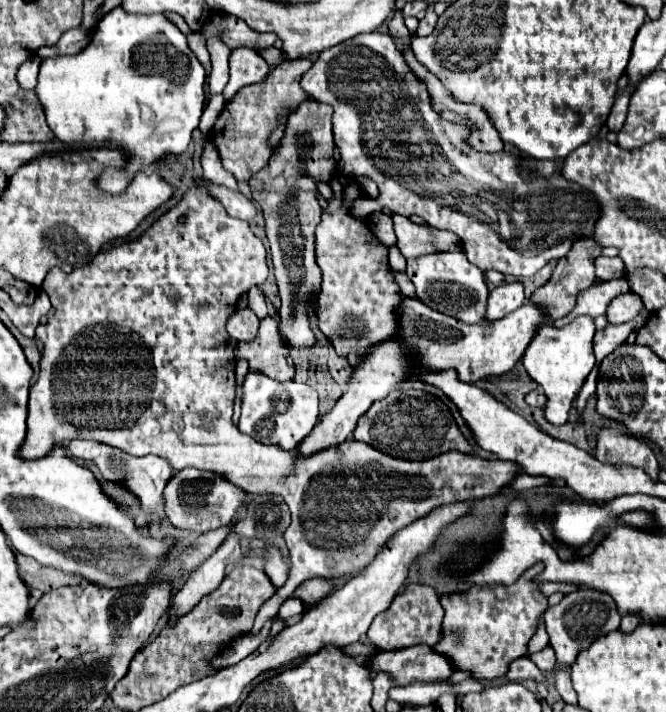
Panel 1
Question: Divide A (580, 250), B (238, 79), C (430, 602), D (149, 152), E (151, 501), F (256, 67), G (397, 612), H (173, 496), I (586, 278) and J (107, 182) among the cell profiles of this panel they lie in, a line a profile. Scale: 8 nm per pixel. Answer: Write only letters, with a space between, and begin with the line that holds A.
A I
B F
C G
D J
E
H

